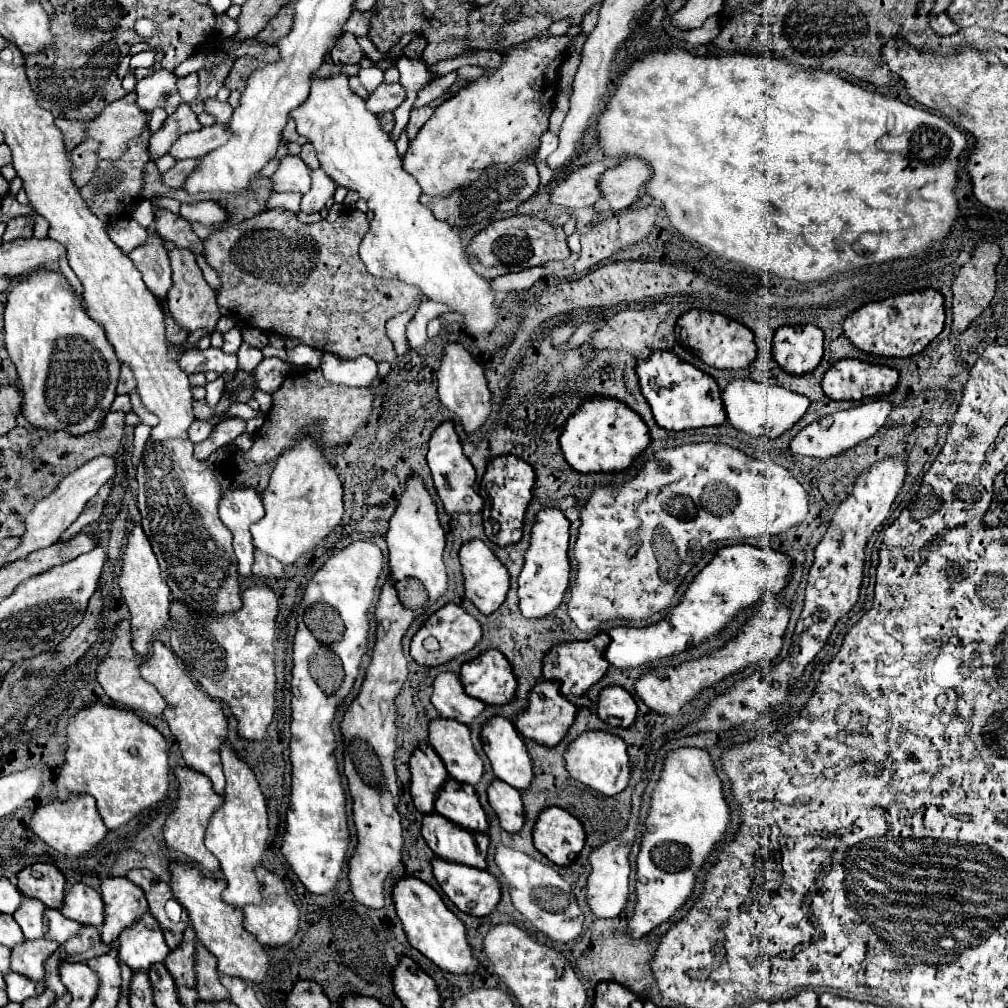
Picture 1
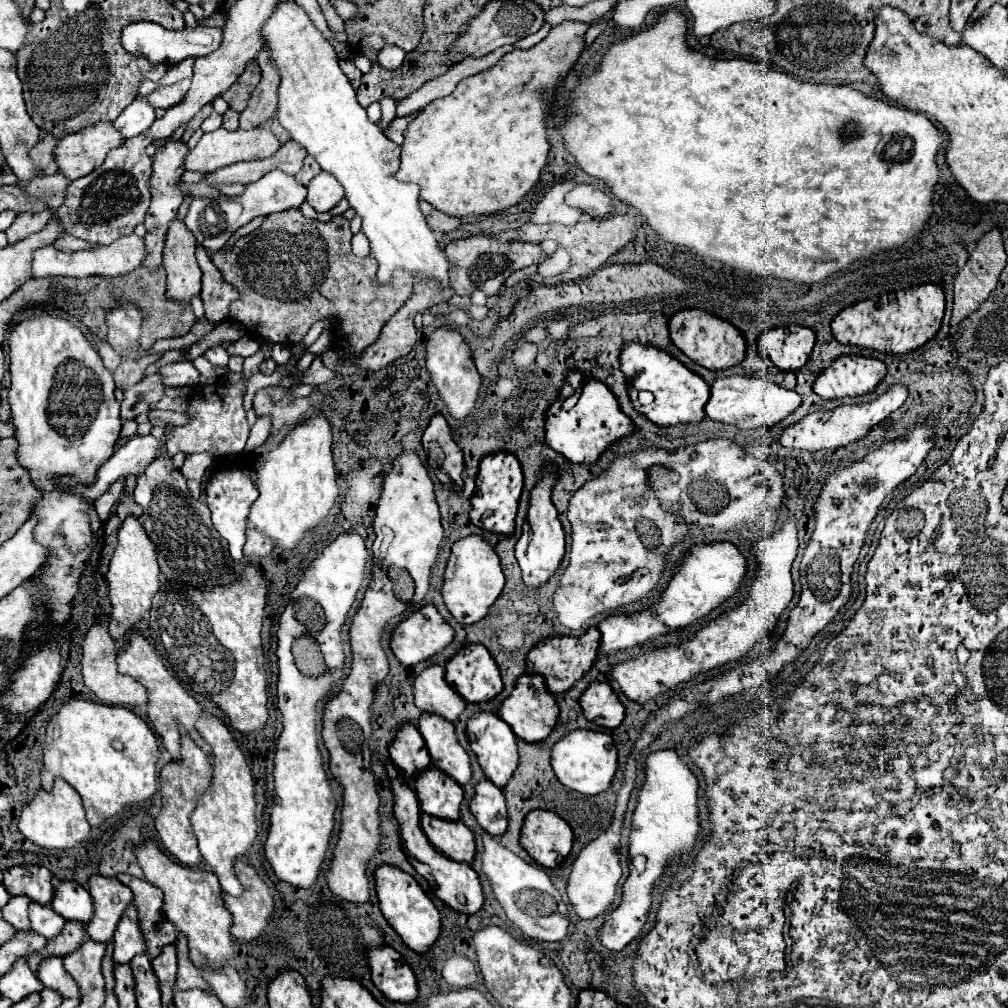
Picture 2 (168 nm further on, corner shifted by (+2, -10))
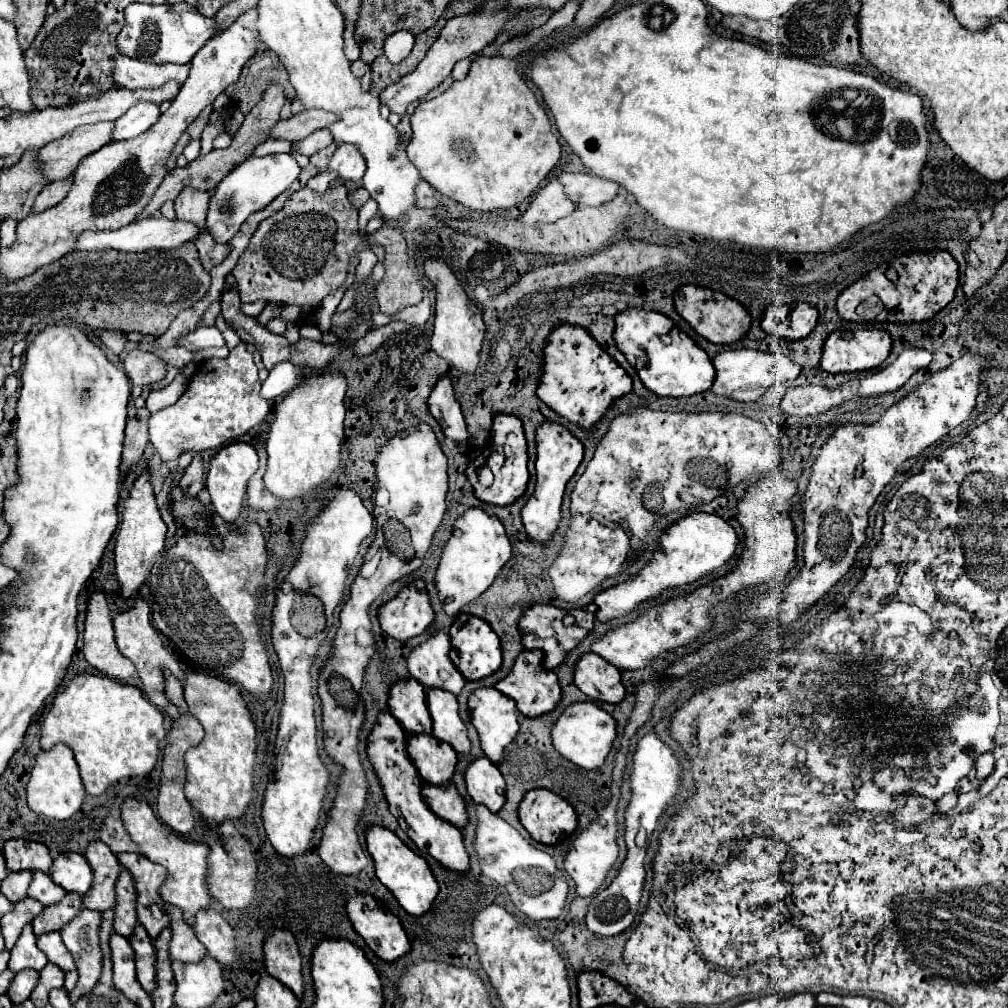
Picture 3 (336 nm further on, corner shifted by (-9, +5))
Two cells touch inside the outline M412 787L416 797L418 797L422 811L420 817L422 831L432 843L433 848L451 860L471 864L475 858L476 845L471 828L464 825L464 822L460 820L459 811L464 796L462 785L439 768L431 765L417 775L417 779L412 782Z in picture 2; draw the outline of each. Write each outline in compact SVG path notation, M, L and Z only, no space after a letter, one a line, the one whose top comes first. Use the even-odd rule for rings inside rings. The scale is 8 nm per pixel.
M431 765L417 775L412 787L423 813L443 820L460 819L464 791L454 778Z
M421 813L420 824L433 848L451 860L471 864L475 858L474 833L458 820L437 819Z

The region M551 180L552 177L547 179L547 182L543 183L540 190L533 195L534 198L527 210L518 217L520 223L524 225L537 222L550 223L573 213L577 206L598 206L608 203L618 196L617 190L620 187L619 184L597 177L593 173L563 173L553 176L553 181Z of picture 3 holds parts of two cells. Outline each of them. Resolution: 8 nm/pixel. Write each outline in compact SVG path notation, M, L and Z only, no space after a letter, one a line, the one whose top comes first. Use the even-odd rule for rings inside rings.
M563 173L556 175L565 189L567 197L575 204L598 206L618 196L619 184L597 177L593 173Z
M553 176L543 183L540 190L534 194L534 198L519 217L518 220L524 225L537 222L550 223L557 221L575 211L578 204L571 201L562 187L558 177Z

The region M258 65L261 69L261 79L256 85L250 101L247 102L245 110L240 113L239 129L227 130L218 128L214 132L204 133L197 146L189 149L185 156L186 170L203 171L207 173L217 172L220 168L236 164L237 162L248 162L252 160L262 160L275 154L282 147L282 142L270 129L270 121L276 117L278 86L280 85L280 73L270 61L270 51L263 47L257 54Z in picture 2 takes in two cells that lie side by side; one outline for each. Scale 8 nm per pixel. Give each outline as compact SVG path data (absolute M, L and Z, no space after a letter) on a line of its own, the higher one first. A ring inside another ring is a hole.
M263 47L257 54L258 65L261 69L261 79L256 85L250 101L245 110L240 113L239 129L253 130L265 126L276 117L278 86L280 85L280 73L270 61L270 51Z
M269 124L254 128L253 130L227 130L218 128L214 132L204 133L197 146L189 149L185 156L186 170L203 171L207 173L217 172L220 168L236 164L237 162L248 162L262 160L275 154L282 147L282 142L272 132Z

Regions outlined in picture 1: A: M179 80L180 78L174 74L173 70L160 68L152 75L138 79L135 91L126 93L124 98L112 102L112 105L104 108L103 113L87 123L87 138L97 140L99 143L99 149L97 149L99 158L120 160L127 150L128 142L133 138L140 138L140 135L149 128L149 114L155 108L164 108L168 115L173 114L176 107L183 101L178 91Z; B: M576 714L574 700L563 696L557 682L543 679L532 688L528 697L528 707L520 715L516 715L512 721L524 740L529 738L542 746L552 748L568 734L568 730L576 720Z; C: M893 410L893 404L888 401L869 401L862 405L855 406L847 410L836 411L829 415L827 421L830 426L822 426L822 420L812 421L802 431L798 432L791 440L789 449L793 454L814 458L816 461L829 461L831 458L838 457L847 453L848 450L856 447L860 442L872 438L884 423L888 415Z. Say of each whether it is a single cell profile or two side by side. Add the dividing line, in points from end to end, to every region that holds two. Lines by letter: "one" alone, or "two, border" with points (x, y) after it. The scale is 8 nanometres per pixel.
A: two, border (135, 91), (136, 103), (149, 113)
B: one
C: one

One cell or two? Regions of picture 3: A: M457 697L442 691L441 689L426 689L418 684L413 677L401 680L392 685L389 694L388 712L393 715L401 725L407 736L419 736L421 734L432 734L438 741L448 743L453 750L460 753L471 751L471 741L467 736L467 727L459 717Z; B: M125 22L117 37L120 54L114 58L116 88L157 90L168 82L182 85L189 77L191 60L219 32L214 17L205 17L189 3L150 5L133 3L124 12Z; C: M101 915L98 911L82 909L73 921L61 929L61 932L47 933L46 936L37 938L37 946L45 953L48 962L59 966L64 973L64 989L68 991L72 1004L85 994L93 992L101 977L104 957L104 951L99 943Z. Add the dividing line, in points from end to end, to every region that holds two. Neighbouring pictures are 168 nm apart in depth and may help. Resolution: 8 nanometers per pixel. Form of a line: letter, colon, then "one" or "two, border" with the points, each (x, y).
A: two, border (427, 689), (425, 691), (425, 701), (432, 721), (432, 733)
B: two, border (120, 54), (156, 63), (190, 64)
C: two, border (60, 932), (61, 940), (74, 960), (78, 974), (75, 986), (68, 992)

